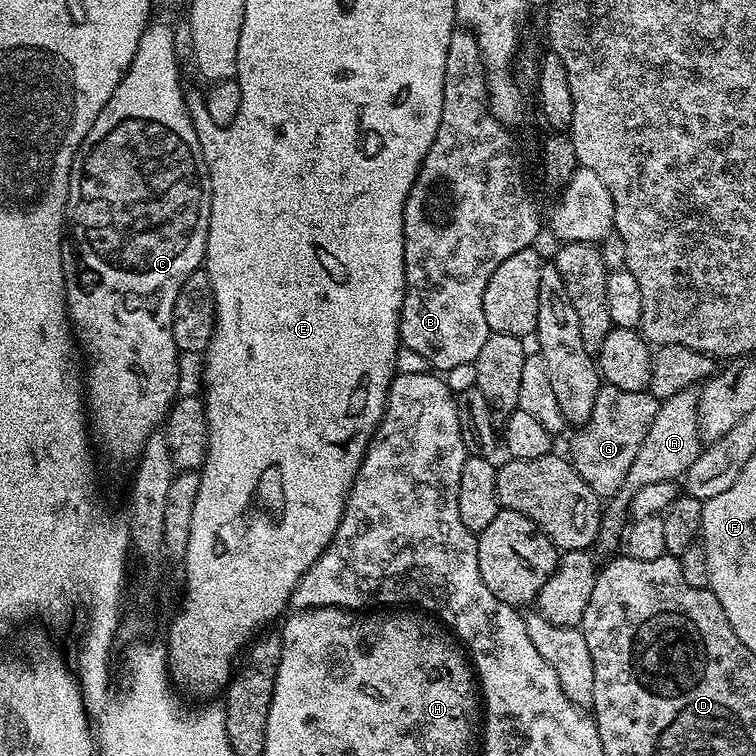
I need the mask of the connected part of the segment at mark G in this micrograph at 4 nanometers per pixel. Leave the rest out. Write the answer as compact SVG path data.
M609 384L598 390L590 418L573 431L576 433L572 436L570 455L573 470L596 496L611 498L623 488L626 474L630 474L630 466L638 455L638 446L642 446L642 438L646 438L646 430L650 430L650 422L654 422L659 405L660 401L647 390L618 390L618 386Z

